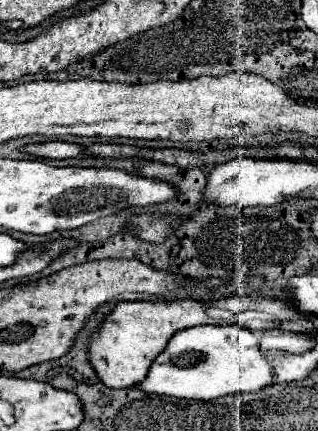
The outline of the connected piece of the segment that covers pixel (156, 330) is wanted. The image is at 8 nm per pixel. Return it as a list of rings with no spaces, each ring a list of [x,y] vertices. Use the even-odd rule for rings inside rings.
[[[232,294],[220,300],[156,300],[156,302],[146,302],[146,300],[136,300],[136,302],[118,302],[114,310],[100,322],[98,330],[90,336],[88,342],[88,360],[92,368],[96,370],[98,378],[108,386],[108,388],[132,388],[138,382],[142,382],[148,374],[150,364],[154,358],[166,348],[168,340],[172,334],[176,334],[182,328],[192,328],[200,324],[228,325],[242,324],[250,330],[270,330],[274,328],[274,322],[266,320],[264,316],[276,316],[282,322],[288,320],[300,320],[302,316],[294,312],[284,300],[274,300],[274,298],[264,298],[264,296],[248,296],[248,294]],[[252,312],[258,312],[262,320],[250,318]]]

